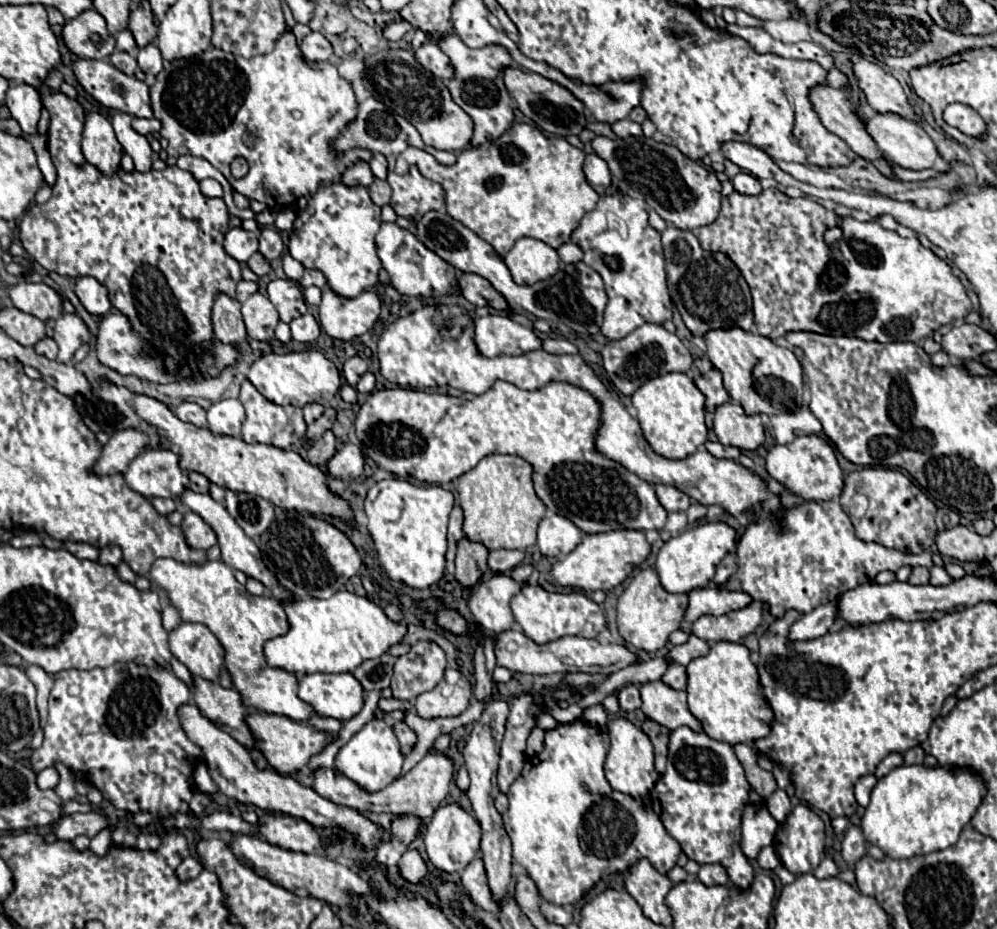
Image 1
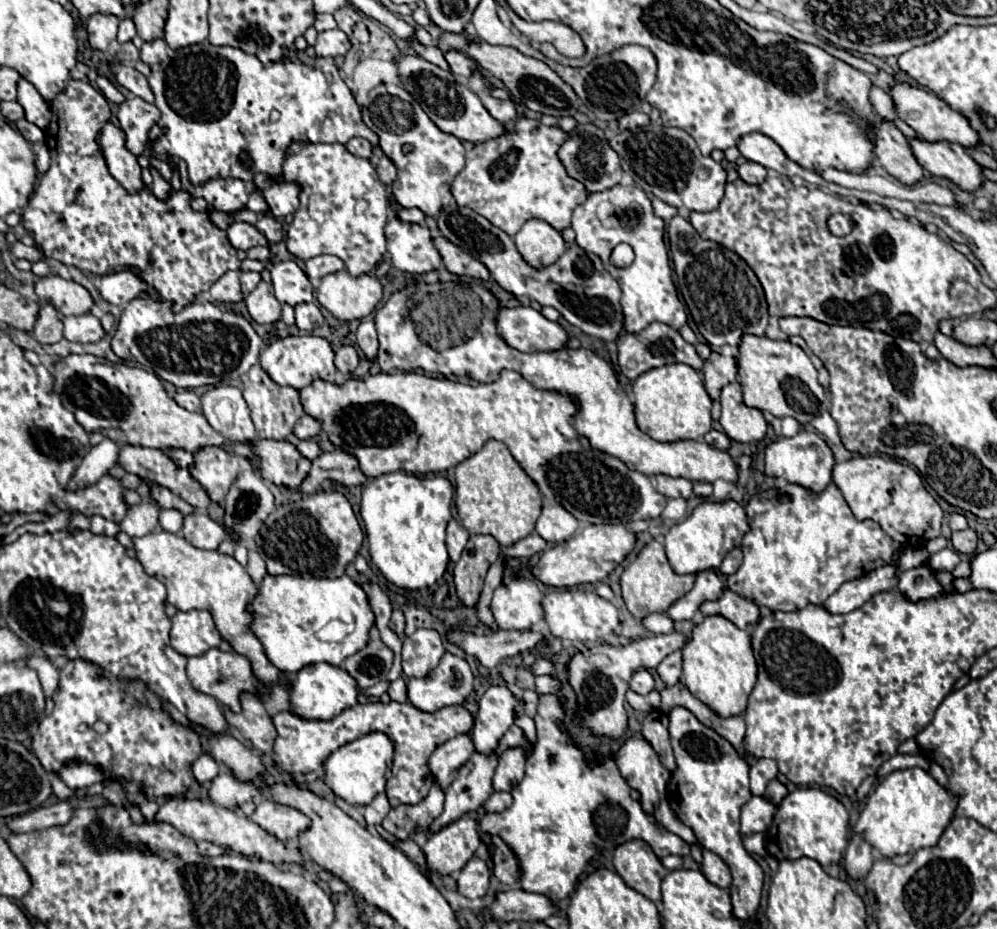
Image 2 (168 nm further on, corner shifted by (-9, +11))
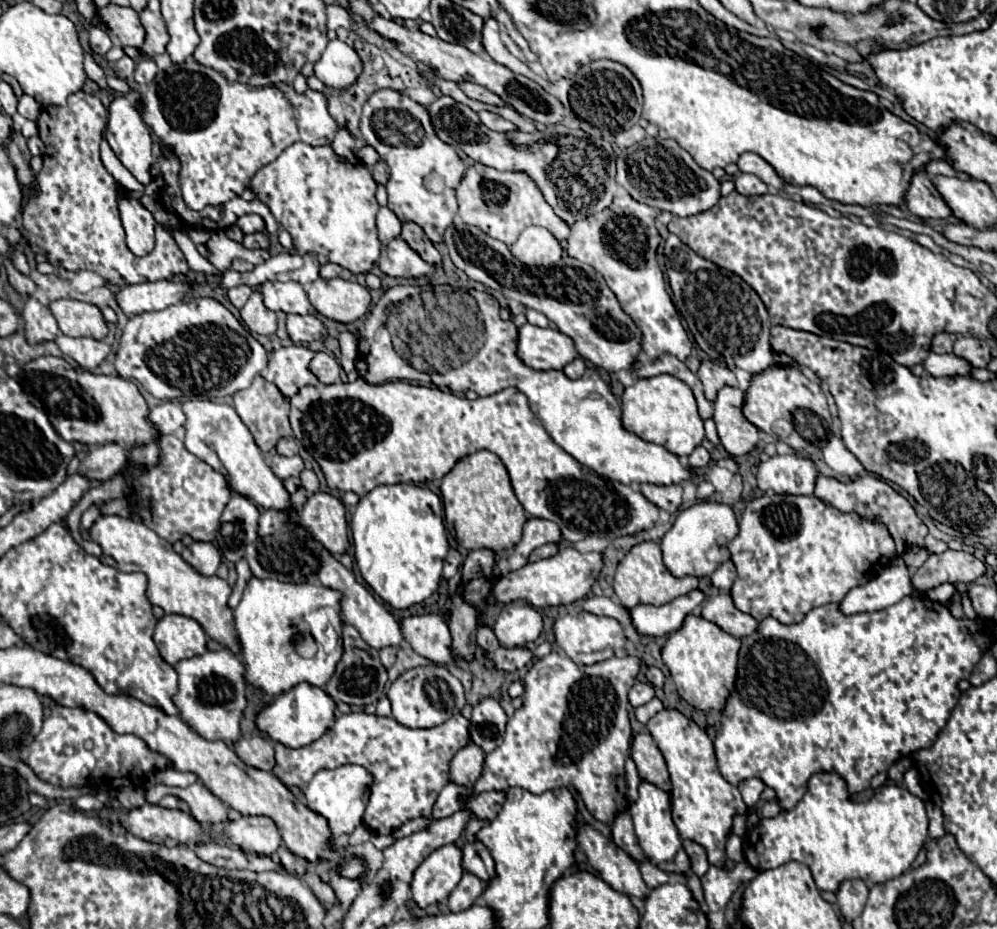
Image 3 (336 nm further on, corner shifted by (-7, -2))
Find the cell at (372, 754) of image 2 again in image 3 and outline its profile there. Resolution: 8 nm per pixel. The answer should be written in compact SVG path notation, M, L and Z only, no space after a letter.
M344 765L332 771L320 771L314 775L314 779L310 781L310 785L304 791L306 797L306 805L322 815L328 821L332 839L344 835L344 833L352 833L360 823L362 823L362 815L368 803L368 787L372 785L372 775L360 767L360 765Z

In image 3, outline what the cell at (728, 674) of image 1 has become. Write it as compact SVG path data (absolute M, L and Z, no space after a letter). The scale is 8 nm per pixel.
M690 613L686 615L682 629L670 633L660 653L682 699L702 711L720 711L726 705L726 699L730 697L736 681L738 649L740 641L736 637L730 637L704 617Z

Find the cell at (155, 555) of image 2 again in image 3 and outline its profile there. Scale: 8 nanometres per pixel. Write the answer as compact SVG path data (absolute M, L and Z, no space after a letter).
M100 515L92 527L88 529L92 541L96 541L102 547L102 553L112 557L116 561L116 567L120 571L142 571L148 577L148 589L146 597L152 605L158 605L164 609L164 613L178 613L186 615L190 619L196 619L208 637L214 641L226 645L234 653L240 653L238 649L238 637L234 631L234 617L232 609L228 607L230 587L220 577L204 577L198 571L194 571L174 549L168 541L158 537L152 529L142 525L142 521L136 519L124 519L118 515Z

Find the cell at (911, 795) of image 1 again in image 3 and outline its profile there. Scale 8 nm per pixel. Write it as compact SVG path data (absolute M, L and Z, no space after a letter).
M818 771L808 781L808 791L800 799L800 803L786 813L780 813L772 819L760 819L758 821L758 837L750 849L746 849L744 857L750 867L756 871L766 871L780 867L788 861L800 861L810 867L812 877L816 881L816 887L820 891L832 891L836 893L840 883L846 879L862 879L870 883L882 883L890 881L894 877L900 877L904 871L910 869L912 861L916 859L920 847L928 839L928 817L924 803L914 797L904 785L884 785L870 797L868 801L852 801L850 793L846 789L846 781L834 773L834 771Z

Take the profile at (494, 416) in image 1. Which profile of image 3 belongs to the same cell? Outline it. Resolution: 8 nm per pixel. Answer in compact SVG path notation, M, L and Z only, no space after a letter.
M358 377L356 381L348 383L308 385L290 397L290 425L292 437L298 441L298 445L304 447L322 467L328 487L338 491L354 491L360 497L386 483L426 483L432 479L442 479L462 455L488 449L506 465L512 479L512 489L524 511L530 517L554 521L560 527L562 537L570 543L586 539L586 535L604 535L608 539L634 535L650 529L658 521L658 507L650 503L636 487L610 481L592 469L586 469L586 465L580 465L572 455L558 447L542 427L540 419L530 411L526 395L514 387L470 401L466 397L442 393L436 387L420 387L406 381L370 385Z

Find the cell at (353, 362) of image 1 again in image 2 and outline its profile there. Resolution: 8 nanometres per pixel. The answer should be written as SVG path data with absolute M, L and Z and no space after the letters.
M342 346L340 350L336 350L336 358L334 358L334 364L340 372L344 374L354 374L354 370L358 368L360 364L360 356L358 352L352 348L352 346Z

